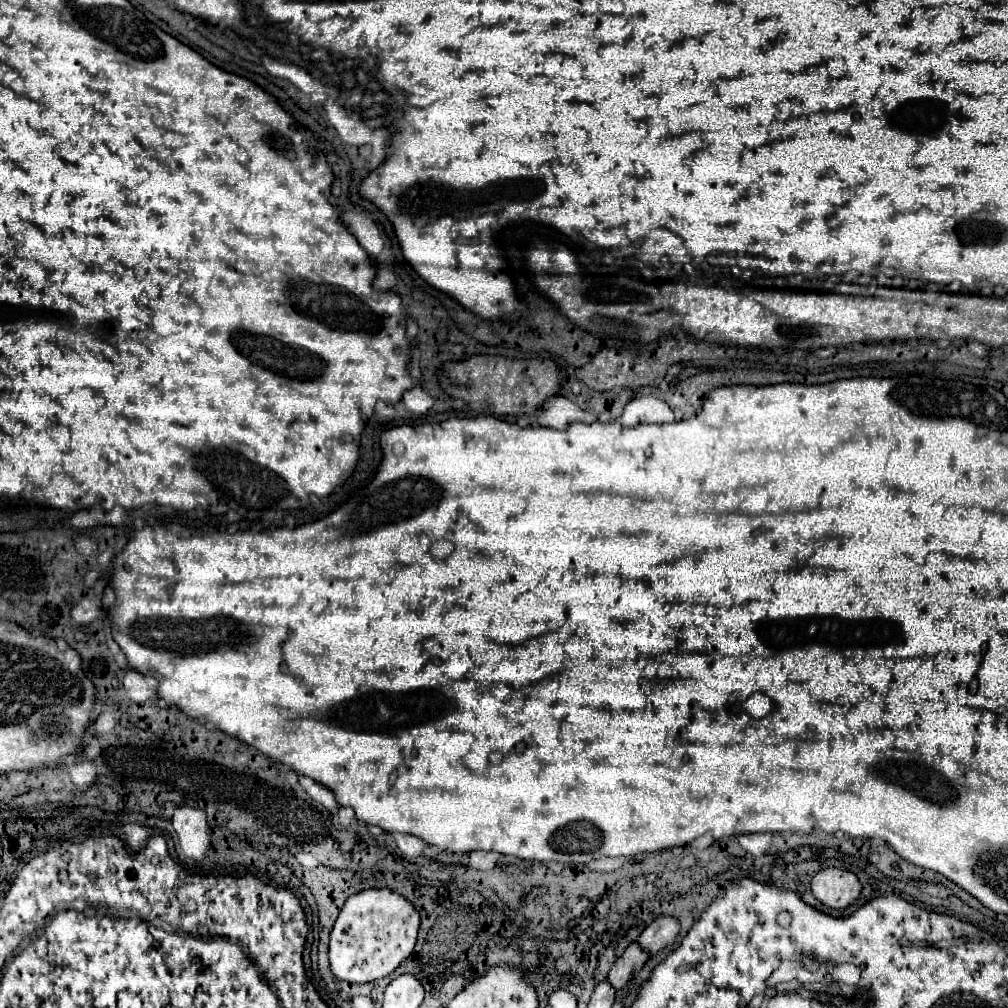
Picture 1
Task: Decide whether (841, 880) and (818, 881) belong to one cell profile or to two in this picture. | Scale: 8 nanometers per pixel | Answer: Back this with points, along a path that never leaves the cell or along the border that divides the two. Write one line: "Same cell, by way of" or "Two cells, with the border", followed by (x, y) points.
Same cell, by way of (830, 881)

